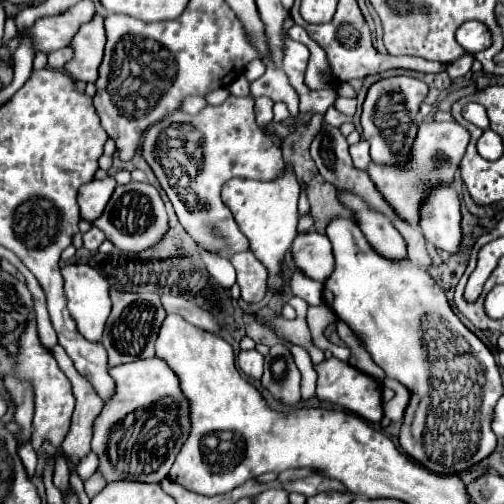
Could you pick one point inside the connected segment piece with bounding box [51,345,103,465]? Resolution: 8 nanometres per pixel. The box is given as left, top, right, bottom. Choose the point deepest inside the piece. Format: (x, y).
(76, 445)

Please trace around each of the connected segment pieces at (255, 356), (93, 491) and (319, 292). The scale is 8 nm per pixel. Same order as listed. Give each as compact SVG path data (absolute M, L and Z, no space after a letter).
M255 349L239 351L237 363L239 363L239 367L241 367L241 371L245 375L251 375L255 379L259 379L263 375L263 355L259 351L255 351Z
M95 473L91 479L85 481L85 493L87 493L91 499L101 491L101 487L105 487L105 481L103 481L97 473Z
M295 271L293 279L291 279L291 289L297 297L301 297L303 301L307 301L307 305L311 307L325 307L323 305L323 285L311 279L305 279L305 275L301 275L299 271Z

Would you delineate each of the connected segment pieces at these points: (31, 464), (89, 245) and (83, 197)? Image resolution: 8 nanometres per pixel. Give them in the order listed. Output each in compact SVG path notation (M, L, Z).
M25 443L25 447L19 449L19 457L21 457L21 461L23 461L23 467L25 467L27 475L33 477L33 473L35 473L35 465L37 465L37 455L35 455L31 443Z
M91 227L85 235L83 235L83 247L89 251L97 251L97 247L105 241L105 235L99 231L99 227Z
M107 177L103 181L97 181L93 179L91 183L85 183L79 193L77 193L77 203L79 203L79 209L81 209L81 219L83 221L89 221L93 223L101 211L105 209L113 189L115 189L115 179L113 177Z

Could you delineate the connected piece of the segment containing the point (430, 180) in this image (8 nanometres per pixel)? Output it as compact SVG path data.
M457 121L421 123L417 139L413 143L415 155L407 167L381 167L377 163L371 163L367 173L371 175L373 183L381 191L381 195L385 195L389 205L403 219L417 223L417 207L421 205L421 201L425 197L427 185L451 183L453 181L453 175L459 169L459 161L467 149L467 143L469 143L469 131L463 125L459 125Z

